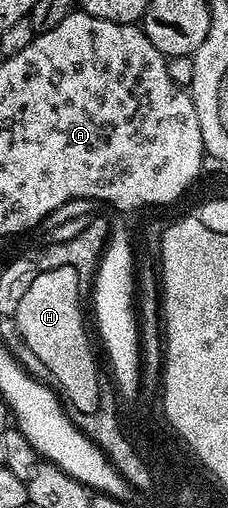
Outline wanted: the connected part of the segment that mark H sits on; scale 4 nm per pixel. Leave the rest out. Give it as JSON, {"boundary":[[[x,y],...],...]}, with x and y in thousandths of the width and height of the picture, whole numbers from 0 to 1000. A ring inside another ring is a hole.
{"boundary":[[[307,524],[237,531],[162,533],[132,571],[79,594],[70,640],[127,695],[193,715],[193,724],[263,754],[259,770],[303,795],[351,809],[412,809],[434,801],[434,744],[404,685],[386,679],[386,654],[368,648],[368,614],[351,608],[351,543]]]}

